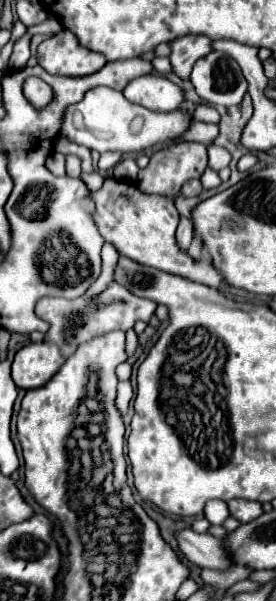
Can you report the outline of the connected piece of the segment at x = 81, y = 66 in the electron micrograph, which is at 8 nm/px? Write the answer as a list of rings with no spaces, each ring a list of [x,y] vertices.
[[[58,32],[38,46],[38,64],[60,76],[88,76],[106,64],[106,56],[80,46],[72,32]]]

